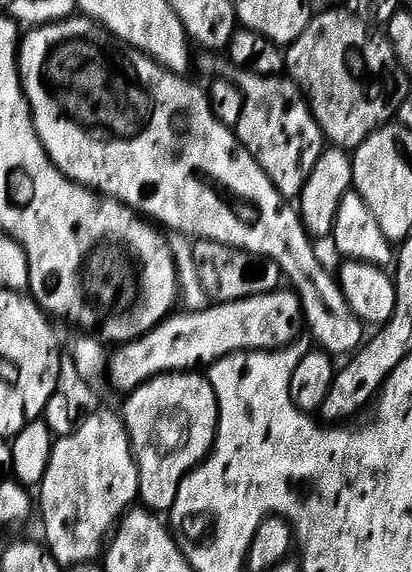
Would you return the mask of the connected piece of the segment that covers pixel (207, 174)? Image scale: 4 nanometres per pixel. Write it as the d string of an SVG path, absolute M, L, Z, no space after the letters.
M72 17L50 23L44 27L30 28L22 36L18 56L19 70L23 73L23 88L27 94L27 104L31 106L35 128L45 145L47 155L64 175L67 175L82 187L90 187L92 191L98 191L100 195L106 195L108 199L119 200L119 202L135 210L140 216L154 221L160 228L166 229L168 232L194 237L196 240L212 239L214 243L224 243L227 247L236 247L242 251L248 251L250 255L269 257L279 266L282 278L286 282L288 279L292 283L288 284L299 296L299 303L303 306L306 330L311 330L312 337L319 342L316 344L322 350L332 357L340 357L339 355L347 357L363 346L365 324L363 320L357 317L357 313L353 313L353 309L349 309L349 301L345 301L345 293L339 288L338 278L332 272L330 275L323 268L323 263L319 260L318 253L315 252L316 244L303 227L303 221L299 218L298 210L283 198L283 194L273 185L273 181L269 181L269 177L263 172L261 165L257 165L257 161L248 153L247 148L239 142L239 137L234 130L221 125L221 121L217 121L209 97L202 86L199 88L197 84L190 83L190 78L167 71L160 63L137 50L136 47L122 43L115 35L111 35L99 26L94 19L86 17Z

